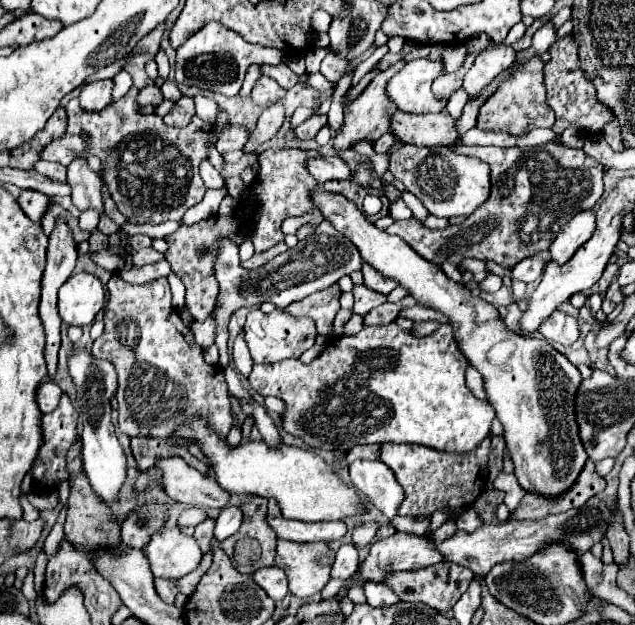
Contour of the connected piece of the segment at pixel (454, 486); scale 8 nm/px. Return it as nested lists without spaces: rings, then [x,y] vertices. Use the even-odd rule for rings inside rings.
[[[488,435],[478,449],[472,453],[446,453],[438,449],[428,449],[424,445],[394,445],[394,443],[382,443],[378,459],[386,463],[398,483],[404,489],[404,501],[398,507],[398,515],[412,515],[430,517],[436,509],[466,509],[470,503],[476,501],[476,497],[482,493],[486,479],[488,479],[488,449],[490,449],[490,437]]]

